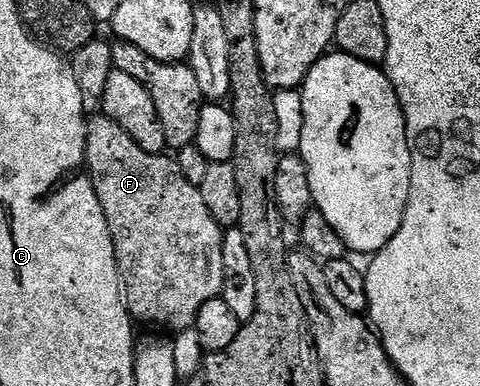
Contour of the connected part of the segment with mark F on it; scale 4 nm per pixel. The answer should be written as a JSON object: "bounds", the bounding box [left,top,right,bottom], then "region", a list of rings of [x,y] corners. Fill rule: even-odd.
{"bounds":[86,114,225,334],"region":[[[102,114],[92,115],[87,125],[86,171],[89,173],[93,186],[97,190],[97,198],[101,202],[101,210],[105,210],[105,218],[109,222],[109,234],[113,234],[113,246],[117,254],[119,279],[123,281],[123,295],[127,302],[128,312],[140,325],[142,325],[141,323],[156,324],[159,328],[172,328],[172,333],[175,334],[184,332],[187,328],[194,328],[195,319],[201,310],[201,306],[205,306],[205,302],[210,300],[220,299],[223,295],[223,283],[225,282],[225,265],[222,257],[223,250],[221,250],[225,229],[217,222],[217,218],[213,218],[213,214],[209,214],[209,209],[205,206],[205,198],[201,198],[199,193],[199,186],[192,184],[185,178],[181,172],[181,166],[178,165],[175,158],[167,154],[158,156],[141,150],[141,146],[137,146],[137,142],[133,142],[133,138],[129,138],[129,134],[125,134],[125,130],[121,130],[121,126],[117,126],[117,122],[113,122]]]}

